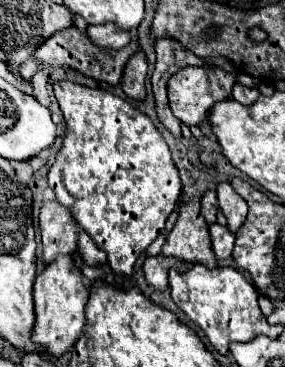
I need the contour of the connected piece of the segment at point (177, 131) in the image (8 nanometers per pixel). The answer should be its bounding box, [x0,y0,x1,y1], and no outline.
[151,40,205,138]

